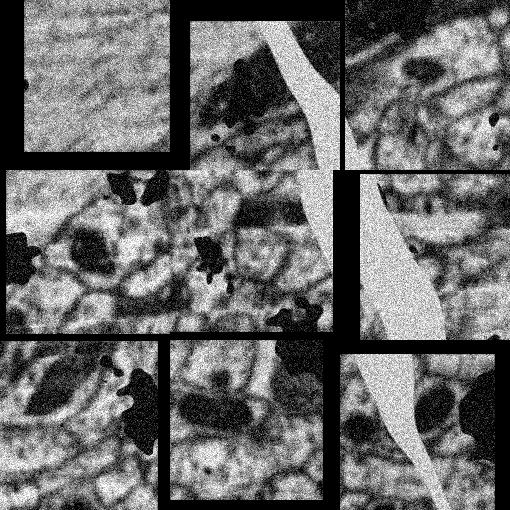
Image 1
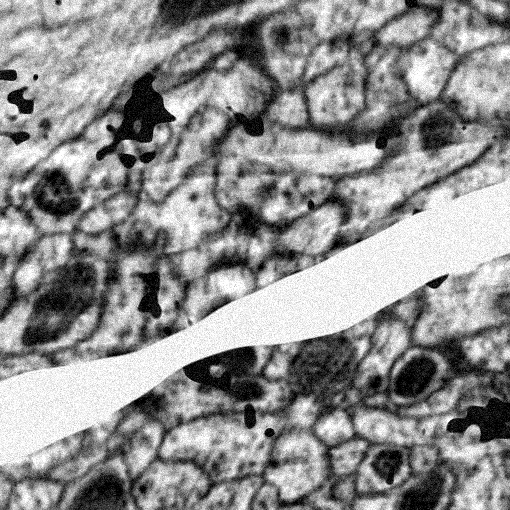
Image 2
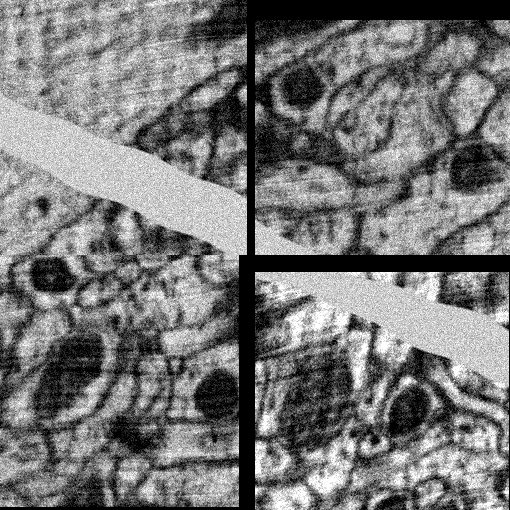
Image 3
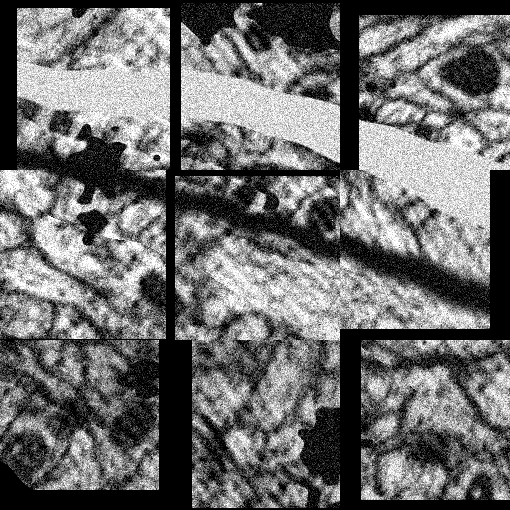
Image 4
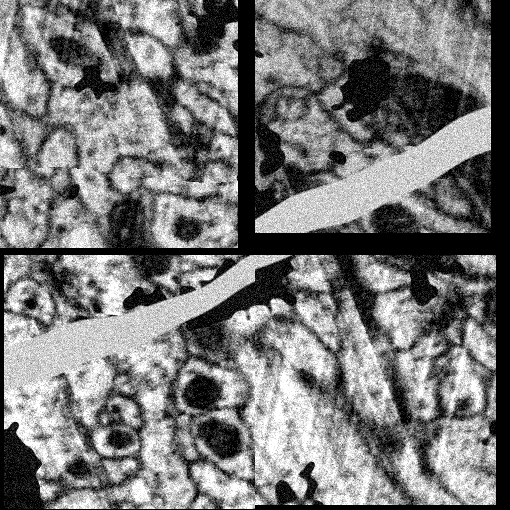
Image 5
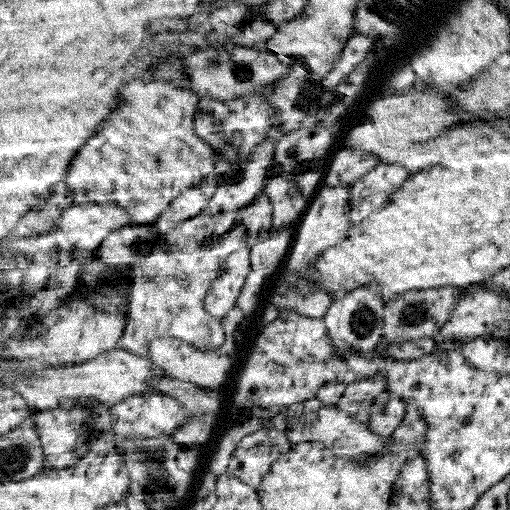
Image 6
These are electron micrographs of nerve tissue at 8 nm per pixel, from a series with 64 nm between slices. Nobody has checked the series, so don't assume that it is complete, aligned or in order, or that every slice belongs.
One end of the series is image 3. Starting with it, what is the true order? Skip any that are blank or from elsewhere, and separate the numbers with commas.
3, 2, 1, 5, 6, 4

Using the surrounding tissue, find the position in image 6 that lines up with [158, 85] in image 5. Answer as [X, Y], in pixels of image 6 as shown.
[149, 247]

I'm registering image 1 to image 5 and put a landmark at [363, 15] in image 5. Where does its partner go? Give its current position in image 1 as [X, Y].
[136, 86]

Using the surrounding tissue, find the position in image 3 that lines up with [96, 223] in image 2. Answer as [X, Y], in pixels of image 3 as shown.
[96, 298]

